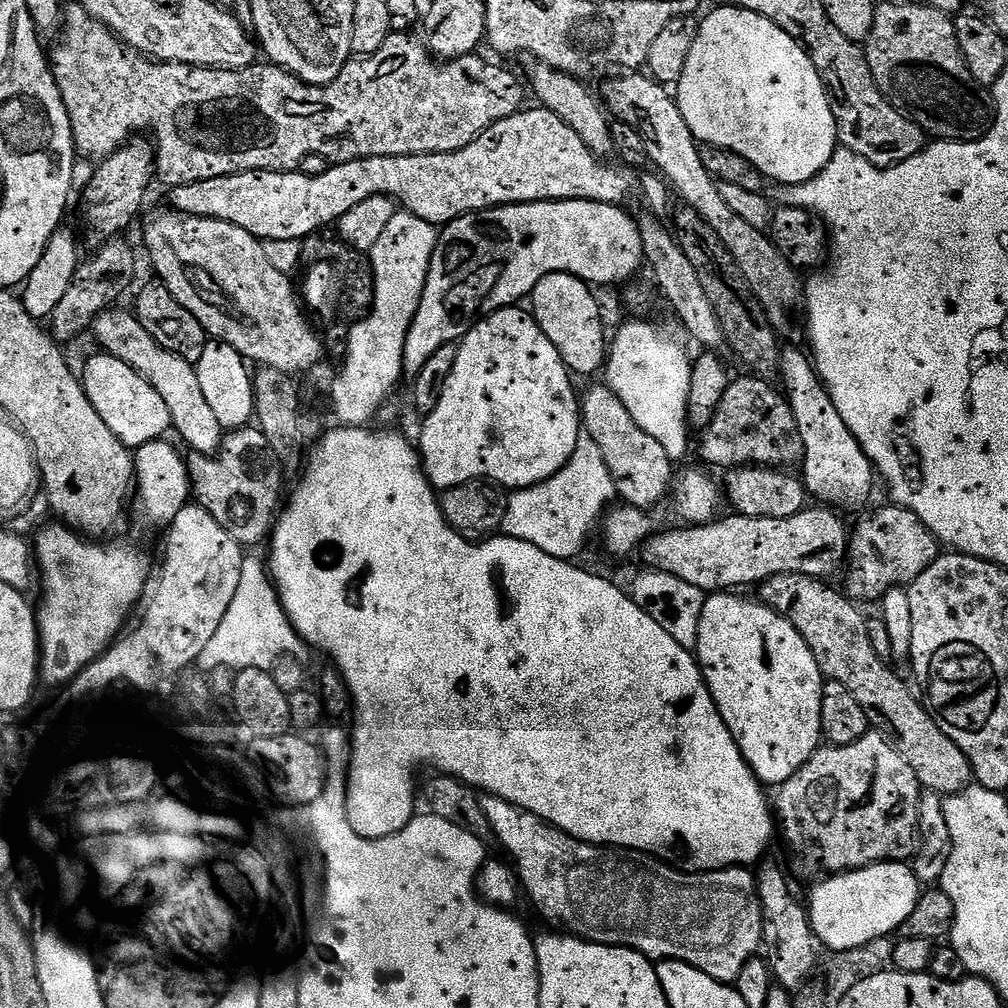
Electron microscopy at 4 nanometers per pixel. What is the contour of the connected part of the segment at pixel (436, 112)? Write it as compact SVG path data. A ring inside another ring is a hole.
M80 2L69 3L65 7L63 36L64 44L58 45L53 52L51 49L50 63L56 85L62 94L62 102L66 106L66 114L72 127L72 140L76 144L77 153L84 158L103 158L110 155L111 152L117 152L137 134L152 132L151 139L158 145L158 151L154 156L154 168L159 179L161 176L168 186L202 182L206 178L222 178L239 172L291 172L299 169L300 163L308 154L320 154L331 162L343 162L361 160L371 156L421 156L422 154L442 154L462 150L466 146L470 146L470 142L474 142L474 138L478 138L487 128L491 128L494 122L502 122L506 118L510 118L516 112L521 111L526 104L524 101L525 85L522 80L522 85L520 85L520 80L514 73L507 72L506 69L499 68L496 64L487 64L480 54L449 59L447 62L437 62L423 39L416 37L415 40L408 32L393 32L386 38L386 42L382 42L382 50L378 50L373 56L349 59L348 63L344 65L342 74L338 74L338 78L334 78L334 82L323 86L304 84L297 76L287 72L284 68L276 67L271 62L257 62L250 68L195 68L193 64L165 64L159 60L153 60L151 56L146 56L142 52L126 51L121 40L102 22L94 20Z

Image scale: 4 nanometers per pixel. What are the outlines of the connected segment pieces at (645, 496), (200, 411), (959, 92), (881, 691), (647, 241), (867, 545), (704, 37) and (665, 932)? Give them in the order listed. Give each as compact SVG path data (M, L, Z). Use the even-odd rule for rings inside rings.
M600 382L594 385L585 396L583 393L582 428L587 436L594 438L594 442L598 442L598 450L602 450L602 458L606 458L606 466L616 483L616 495L625 505L652 510L659 500L664 500L667 496L669 499L670 489L674 484L674 475L672 476L674 461L671 455L666 450L662 450L662 445L654 442L654 438L650 438L650 434L646 434L646 430L642 430L638 422L634 422L634 418L630 418L630 410L622 406L622 402L612 393L607 383Z
M116 311L102 312L96 317L94 333L96 332L97 342L104 347L101 349L107 355L129 364L139 376L144 376L146 382L150 382L154 386L154 390L158 390L158 394L162 394L162 402L166 402L166 406L170 406L170 418L172 419L174 432L177 432L192 447L191 451L193 453L215 454L219 452L220 441L224 439L226 432L225 429L221 428L218 417L215 416L212 408L206 403L206 394L202 394L202 385L198 382L195 367L190 362L186 362L186 358L178 358L178 354L174 354L163 348L158 342L154 342L154 338L150 338L150 334L146 334L142 322L136 319L131 311Z
M914 2L877 3L874 26L863 45L864 56L868 59L870 74L874 74L874 82L882 90L884 97L908 115L915 124L920 125L929 137L937 141L980 140L992 127L994 104L989 93L971 76L967 68L964 56L960 52L953 21L949 13L934 10L930 6L918 6Z
M778 574L759 585L758 599L779 616L785 616L794 630L806 638L821 672L828 680L842 682L854 694L858 706L866 710L869 725L888 737L902 758L906 758L921 789L939 792L944 798L961 792L974 780L966 754L942 734L921 697L908 689L907 682L891 668L893 665L878 656L870 642L865 614L856 609L859 607L841 589L840 593L828 584L831 583L814 576Z
M641 219L639 228L644 247L644 259L647 267L652 267L652 272L656 275L655 287L658 292L660 287L661 294L668 299L669 306L676 311L676 316L684 323L685 330L698 343L704 344L700 346L708 350L719 349L718 346L723 345L725 341L718 318L714 314L714 306L710 306L706 293L702 291L702 282L698 282L698 274L694 274L694 266L690 266L690 258L682 254L675 235L669 229L667 232L656 220Z
M899 506L887 507L880 508L873 516L868 516L865 520L858 521L856 528L854 524L854 527L851 529L850 543L848 546L849 560L846 564L847 572L849 571L846 592L853 601L879 601L890 589L911 584L914 578L918 578L918 574L922 574L922 570L926 570L926 566L933 564L942 555L940 541L924 525L922 518L918 518L918 514L914 514L910 510Z
M721 6L714 9L708 17L700 20L700 29L694 38L694 46L690 46L690 58L686 58L686 70L682 70L680 83L674 88L674 99L680 108L682 118L686 118L686 126L690 126L690 130L696 135L700 144L713 144L742 154L769 181L777 180L777 185L780 186L804 184L808 180L813 180L824 169L826 162L830 162L830 158L836 153L838 147L830 93L824 87L824 79L818 74L814 62L810 62L806 49L793 36L786 34L786 30L770 22L770 18L745 8Z
M487 794L480 796L482 810L486 810L486 818L489 819L491 835L500 839L500 844L506 851L512 855L511 863L518 873L519 883L528 891L530 899L536 903L536 908L544 916L550 919L560 919L565 924L567 931L573 936L578 936L582 940L589 940L595 944L609 944L615 948L632 948L635 952L640 952L653 962L661 960L677 960L686 962L723 984L735 985L736 980L752 957L761 951L763 938L763 912L759 902L759 891L756 888L757 877L753 875L747 867L739 868L720 868L716 872L685 872L679 868L672 867L671 864L664 863L663 860L657 860L654 856L647 856L644 852L636 852L632 848L610 848L598 844L587 844L570 834L566 834L561 828L556 828L552 824L547 824L542 818L527 812L525 808L519 808L517 804L506 802L497 796Z

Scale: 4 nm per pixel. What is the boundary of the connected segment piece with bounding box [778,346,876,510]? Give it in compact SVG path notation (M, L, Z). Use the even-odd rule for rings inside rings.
M796 346L785 347L780 355L778 376L779 379L782 378L785 399L794 412L794 420L798 423L799 434L802 436L802 479L809 495L824 506L860 509L872 494L876 472L860 443L838 414L811 357L805 351L803 353L796 349Z

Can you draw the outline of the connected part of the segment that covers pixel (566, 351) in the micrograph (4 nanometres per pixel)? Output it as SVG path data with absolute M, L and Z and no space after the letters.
M552 272L538 282L530 295L530 311L538 326L554 342L558 354L564 359L569 373L577 377L588 376L605 367L606 336L600 321L600 304L593 289L576 276L566 272Z

